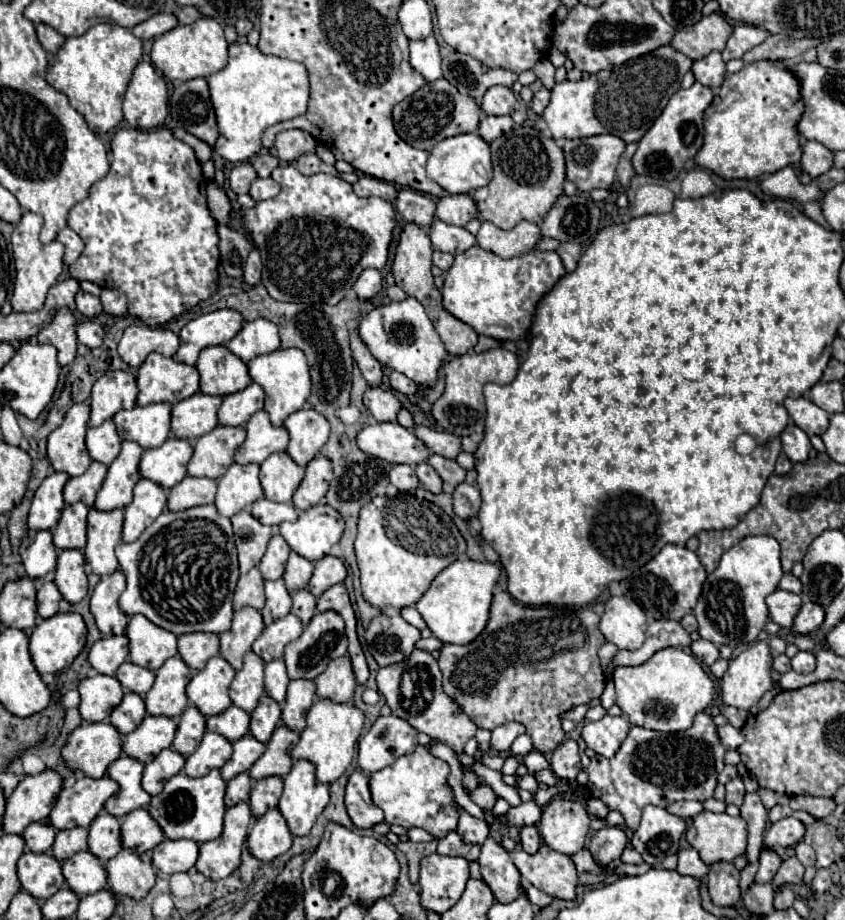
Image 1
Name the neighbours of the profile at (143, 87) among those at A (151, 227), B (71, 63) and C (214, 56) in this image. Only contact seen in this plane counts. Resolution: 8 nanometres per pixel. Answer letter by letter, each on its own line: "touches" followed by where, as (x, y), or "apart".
A: touches (144, 129)
B: touches (126, 88)
C: touches (157, 71)

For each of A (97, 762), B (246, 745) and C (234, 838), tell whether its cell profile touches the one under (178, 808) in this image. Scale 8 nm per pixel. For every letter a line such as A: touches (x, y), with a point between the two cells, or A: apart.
A: apart
B: touches (221, 775)
C: touches (222, 829)

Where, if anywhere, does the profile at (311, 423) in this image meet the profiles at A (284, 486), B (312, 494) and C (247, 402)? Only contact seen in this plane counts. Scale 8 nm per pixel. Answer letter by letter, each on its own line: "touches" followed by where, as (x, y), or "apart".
A: touches (294, 460)
B: touches (311, 459)
C: apart

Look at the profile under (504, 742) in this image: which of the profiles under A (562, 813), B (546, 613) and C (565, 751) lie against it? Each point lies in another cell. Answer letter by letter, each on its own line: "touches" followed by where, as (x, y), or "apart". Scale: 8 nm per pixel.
A: apart
B: touches (511, 721)
C: apart

